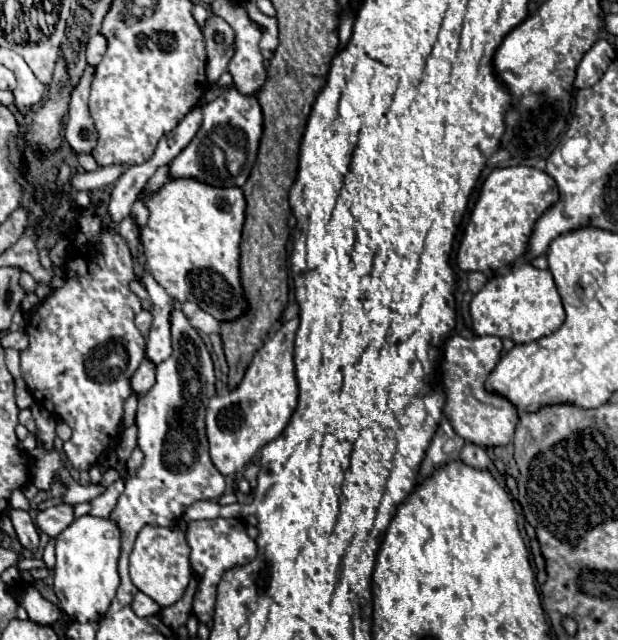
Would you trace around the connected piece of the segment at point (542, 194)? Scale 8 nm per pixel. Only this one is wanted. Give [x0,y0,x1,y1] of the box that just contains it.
[456,167,558,273]

